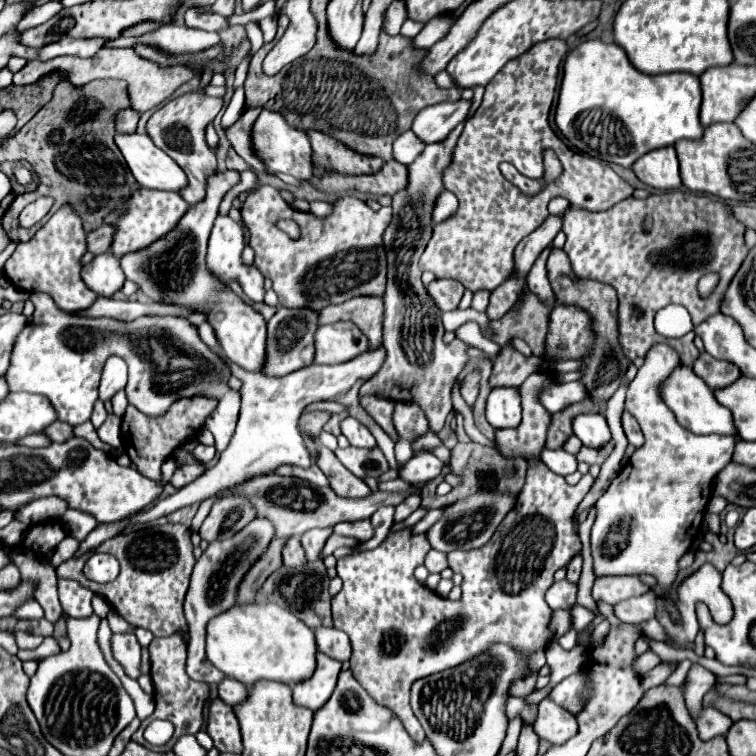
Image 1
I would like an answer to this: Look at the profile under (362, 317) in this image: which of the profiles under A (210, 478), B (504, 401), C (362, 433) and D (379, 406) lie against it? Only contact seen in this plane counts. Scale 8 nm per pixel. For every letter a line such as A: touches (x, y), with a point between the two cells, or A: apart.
A: touches (376, 347)
B: apart
C: apart
D: apart

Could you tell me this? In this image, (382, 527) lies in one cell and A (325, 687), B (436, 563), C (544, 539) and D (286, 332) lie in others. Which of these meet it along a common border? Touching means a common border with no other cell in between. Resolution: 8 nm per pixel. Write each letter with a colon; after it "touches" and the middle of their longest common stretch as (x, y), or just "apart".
A: apart
B: apart
C: touches (377, 546)
D: apart

